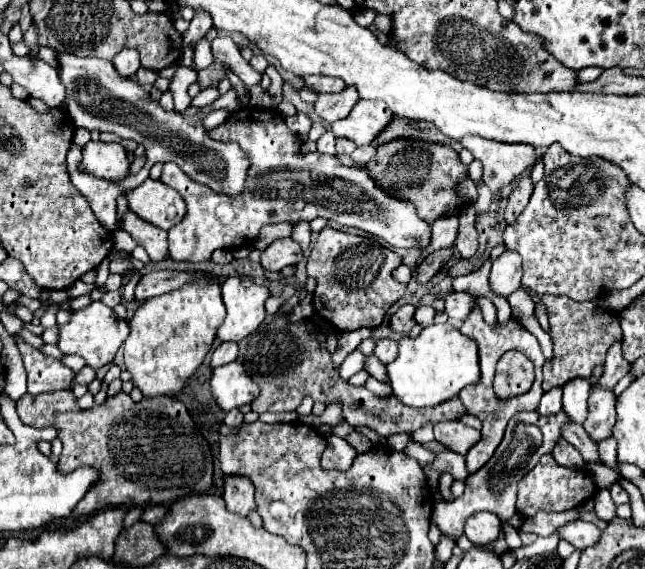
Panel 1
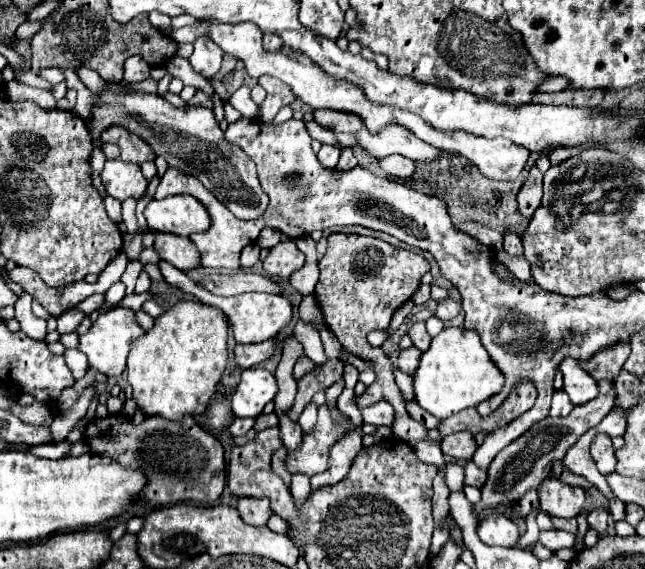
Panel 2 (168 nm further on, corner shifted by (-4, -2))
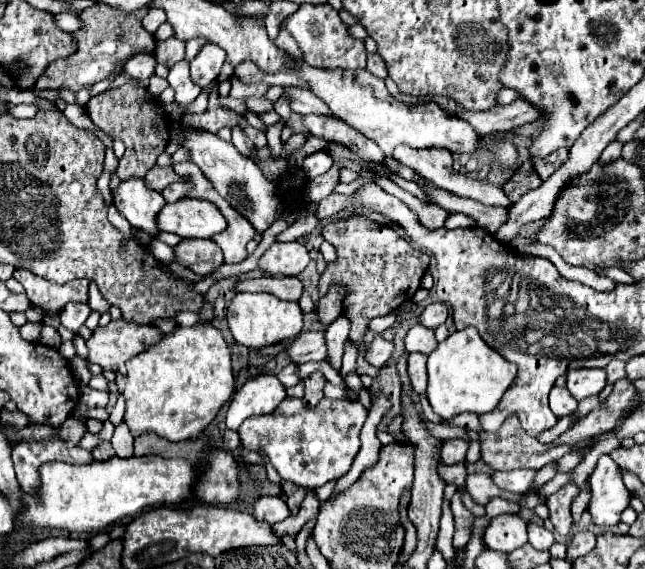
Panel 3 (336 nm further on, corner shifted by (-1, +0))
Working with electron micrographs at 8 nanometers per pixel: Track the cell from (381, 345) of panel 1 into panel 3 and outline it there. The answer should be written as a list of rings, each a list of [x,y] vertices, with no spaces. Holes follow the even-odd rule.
[[[408,354],[408,374],[410,384],[416,394],[426,392],[426,354]]]

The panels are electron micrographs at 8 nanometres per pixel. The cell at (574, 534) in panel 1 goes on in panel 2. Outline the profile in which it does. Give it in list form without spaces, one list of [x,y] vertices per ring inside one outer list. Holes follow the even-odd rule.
[[[543,530],[543,532],[539,534],[539,542],[541,542],[545,548],[557,552],[559,548],[571,548],[571,546],[575,544],[575,534],[563,532],[563,530]]]

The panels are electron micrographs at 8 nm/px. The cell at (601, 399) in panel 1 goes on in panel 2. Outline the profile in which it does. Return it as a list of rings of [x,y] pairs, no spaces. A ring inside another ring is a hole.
[[[599,434],[591,444],[591,456],[601,474],[615,472],[615,450],[607,434]]]

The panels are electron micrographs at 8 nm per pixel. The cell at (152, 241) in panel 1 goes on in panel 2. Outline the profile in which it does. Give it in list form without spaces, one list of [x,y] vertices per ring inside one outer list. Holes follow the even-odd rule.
[[[155,234],[155,250],[161,260],[173,264],[175,268],[187,272],[201,266],[201,252],[191,242],[191,238],[181,238],[173,234]]]

